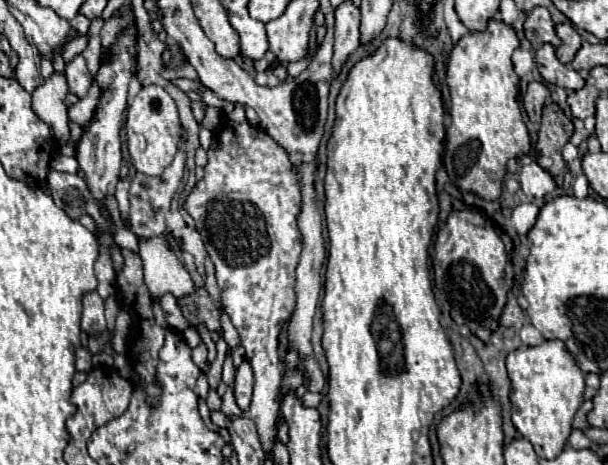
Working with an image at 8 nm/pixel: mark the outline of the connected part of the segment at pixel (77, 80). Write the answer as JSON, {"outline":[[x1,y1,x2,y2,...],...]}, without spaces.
{"outline":[[76,56,68,66,66,66,66,80,68,80,68,88,74,96,84,98,92,86,92,76,86,68,86,60,84,56]]}

